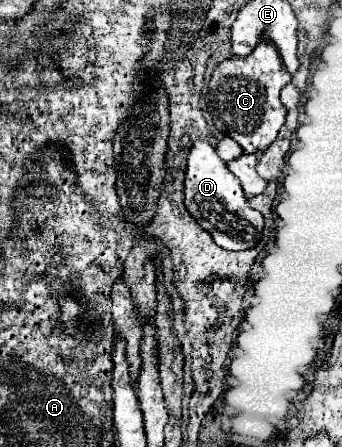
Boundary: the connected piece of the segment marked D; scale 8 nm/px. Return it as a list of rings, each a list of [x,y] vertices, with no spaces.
[[[195,141],[187,155],[185,209],[205,231],[211,233],[213,241],[227,251],[251,249],[263,235],[263,215],[247,205],[237,177],[229,173],[225,161],[219,159],[213,145],[207,141]]]

